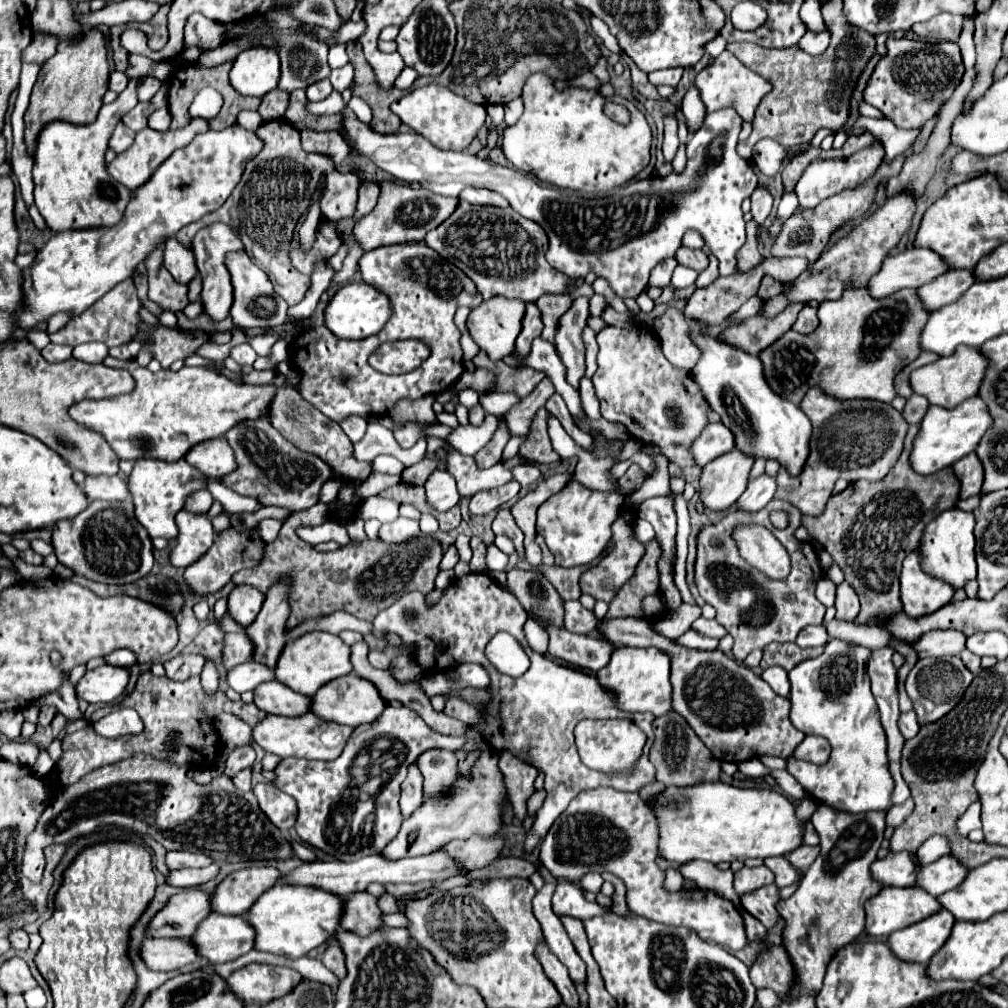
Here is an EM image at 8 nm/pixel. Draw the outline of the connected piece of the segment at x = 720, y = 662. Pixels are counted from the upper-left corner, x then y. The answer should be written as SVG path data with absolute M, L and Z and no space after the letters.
M640 618L600 620L596 632L602 636L616 634L606 638L618 646L656 646L672 656L670 680L674 688L674 710L686 718L686 722L692 726L704 746L714 754L714 758L736 764L764 754L788 758L806 738L806 734L802 734L790 722L790 700L778 696L758 674L738 664L724 652L698 652L680 648L672 640L652 632L648 622Z

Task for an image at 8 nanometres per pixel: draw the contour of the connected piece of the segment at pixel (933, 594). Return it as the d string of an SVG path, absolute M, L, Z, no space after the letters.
M914 548L902 566L900 574L900 600L904 604L906 614L924 616L952 602L954 588L940 578L926 574L920 566L918 548Z

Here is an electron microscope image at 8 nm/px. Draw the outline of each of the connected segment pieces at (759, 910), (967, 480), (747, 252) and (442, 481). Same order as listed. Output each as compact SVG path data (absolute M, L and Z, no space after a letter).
M770 884L770 886L764 886L752 894L744 894L740 898L740 904L746 912L750 912L754 918L758 918L768 930L776 926L780 914L778 914L778 908L776 904L780 902L780 888Z
M972 452L968 456L964 456L962 460L954 462L954 474L958 476L958 480L962 482L962 490L960 490L960 498L970 498L974 494L978 494L982 490L982 482L984 482L984 468L980 458Z
M750 220L746 224L746 244L738 250L738 268L742 272L746 270L752 270L754 266L758 266L758 262L764 262L764 256L758 252L758 242L756 242L756 230L758 230L758 224L754 220Z
M434 470L434 474L426 482L426 504L436 512L446 512L456 506L460 494L456 492L456 482L448 472Z

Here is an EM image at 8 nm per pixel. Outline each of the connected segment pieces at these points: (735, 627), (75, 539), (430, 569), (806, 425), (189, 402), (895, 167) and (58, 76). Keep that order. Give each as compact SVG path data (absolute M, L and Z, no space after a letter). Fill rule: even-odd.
M772 500L766 508L750 514L746 510L730 508L728 514L712 526L702 526L696 536L696 562L694 562L694 580L700 596L716 610L716 620L728 630L734 638L732 654L736 660L744 660L752 650L764 650L772 642L794 642L798 632L810 624L824 622L824 604L814 596L816 582L824 576L824 568L818 562L818 554L808 542L800 542L794 532L800 528L802 514L790 502ZM770 510L786 510L790 514L790 526L786 530L776 530L768 518ZM752 518L756 524L764 524L772 534L784 544L792 560L792 572L786 580L770 580L752 566L748 566L732 540L732 528L742 520Z
M132 498L122 502L90 502L82 514L54 524L52 546L58 562L90 580L104 584L130 584L144 578L154 564L152 542L134 518ZM116 566L116 572L114 572Z
M296 512L290 516L278 534L278 538L270 544L266 544L264 560L254 566L254 570L240 570L234 574L234 584L252 584L258 590L266 592L278 576L292 576L294 586L290 590L290 618L288 618L288 630L296 628L298 624L306 620L316 620L322 616L328 616L336 610L348 612L356 618L372 622L374 616L396 602L402 594L408 592L430 592L434 590L434 580L440 570L442 560L442 548L432 538L412 540L404 544L386 544L382 540L368 540L360 518L356 518L354 526L354 540L362 540L360 546L346 546L336 552L316 552L308 542L300 540L294 532L296 526L304 524L304 512Z
M690 320L688 336L702 352L692 376L704 390L712 410L722 416L722 424L734 432L736 448L752 454L754 458L774 458L786 466L792 476L800 474L808 458L808 440L812 432L810 420L796 404L770 390L762 374L762 360L758 356L722 342L718 336L706 336L704 328L704 322Z
M110 355L103 364L130 370L136 380L136 390L116 398L78 402L70 408L70 416L76 422L104 434L120 460L138 460L142 456L176 462L196 444L224 436L238 422L258 420L260 416L268 418L270 404L278 390L278 386L240 384L208 368L184 366L178 372L160 370L158 374L152 374L134 360L116 360Z
M910 146L910 150L906 150L906 154L900 154L898 158L894 158L892 162L882 162L880 168L874 172L874 176L870 176L866 182L862 182L862 186L856 186L856 188L850 188L850 190L844 190L836 196L830 196L828 200L824 200L822 204L818 204L814 210L802 210L800 206L796 208L796 212L786 220L782 232L778 234L776 238L776 244L774 244L774 256L778 258L784 258L784 256L804 256L808 258L810 262L816 262L820 258L820 254L824 252L824 248L828 246L828 240L830 236L848 220L854 220L854 218L864 218L874 202L874 196L876 196L876 190L878 190L878 184L882 180L888 180L892 176L896 176L900 170L902 170L902 162L914 154L914 148Z
M86 28L78 42L60 42L58 50L40 68L38 80L32 88L30 106L26 110L26 144L32 154L36 148L36 138L44 124L52 120L66 120L72 124L92 124L102 106L102 96L108 90L110 62L106 36L98 28Z

